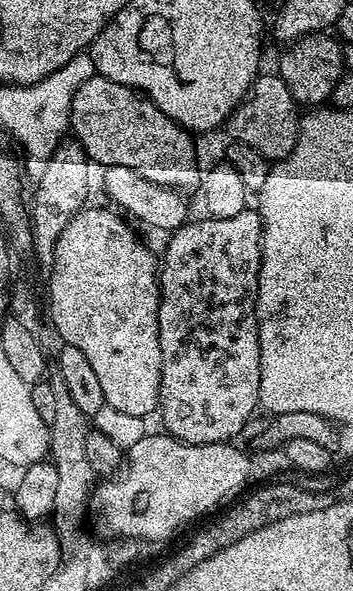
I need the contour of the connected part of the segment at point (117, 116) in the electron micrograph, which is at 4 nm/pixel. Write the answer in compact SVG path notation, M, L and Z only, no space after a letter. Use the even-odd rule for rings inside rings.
M94 74L75 90L69 127L94 165L101 164L105 168L127 166L135 170L135 174L143 174L147 182L155 182L164 188L196 189L201 183L203 172L197 169L194 137L167 118L159 106L152 104L136 88Z

